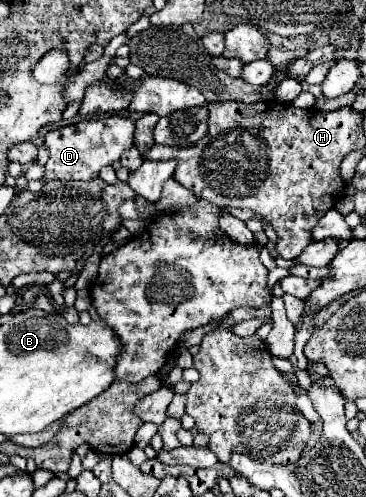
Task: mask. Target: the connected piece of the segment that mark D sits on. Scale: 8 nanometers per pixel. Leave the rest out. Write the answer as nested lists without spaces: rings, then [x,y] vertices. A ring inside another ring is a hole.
[[[107,117],[95,121],[79,121],[75,125],[49,131],[45,135],[45,147],[49,151],[45,177],[61,181],[95,179],[103,167],[117,163],[121,153],[133,145],[133,129],[135,125],[127,117]]]

